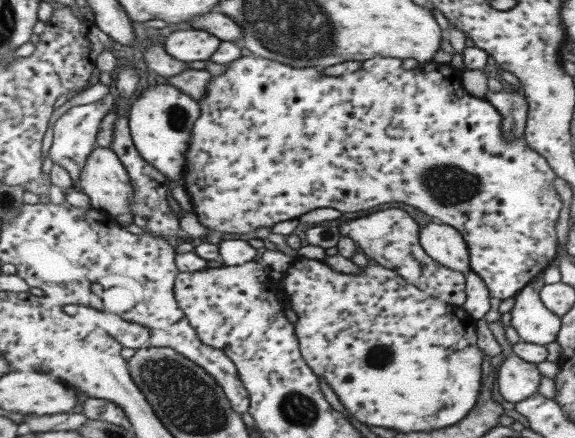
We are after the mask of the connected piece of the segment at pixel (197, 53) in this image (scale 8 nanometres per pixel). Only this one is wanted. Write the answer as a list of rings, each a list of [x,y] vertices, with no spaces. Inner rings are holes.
[[[178,28],[164,39],[164,50],[171,58],[184,63],[207,61],[219,42],[218,38],[203,30]]]

